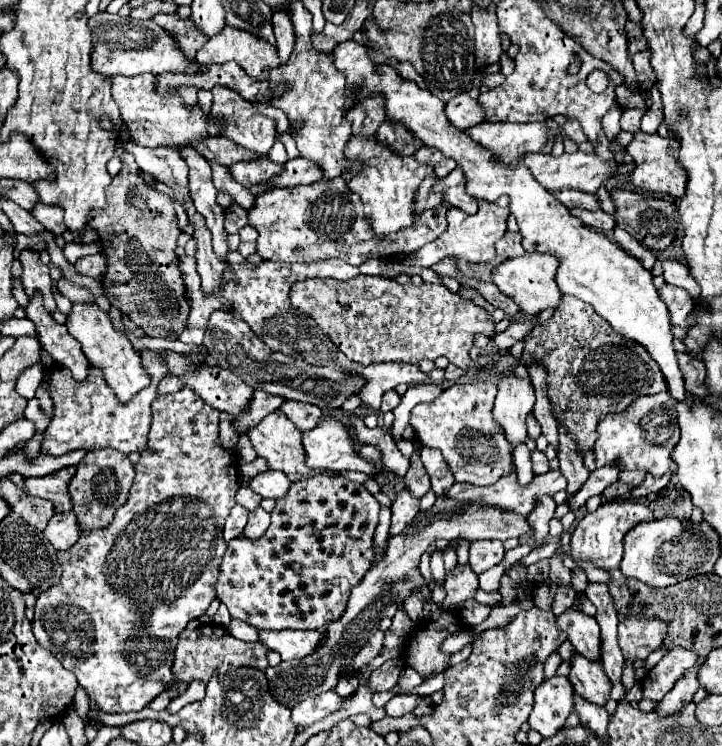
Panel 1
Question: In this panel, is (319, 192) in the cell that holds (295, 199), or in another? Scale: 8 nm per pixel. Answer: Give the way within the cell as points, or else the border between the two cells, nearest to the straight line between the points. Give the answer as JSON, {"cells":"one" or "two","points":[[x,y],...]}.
{"cells":"one","points":[[307,193]]}

